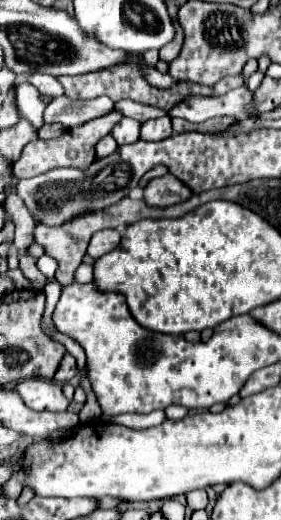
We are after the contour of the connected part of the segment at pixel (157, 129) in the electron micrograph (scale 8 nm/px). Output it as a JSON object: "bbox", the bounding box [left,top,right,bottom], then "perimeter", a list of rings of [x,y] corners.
{"bbox":[141,115,173,141],"perimeter":[[[169,115],[145,121],[141,125],[141,139],[145,139],[145,141],[161,141],[161,139],[167,139],[171,135],[173,135],[173,129],[171,129],[171,117]]]}

